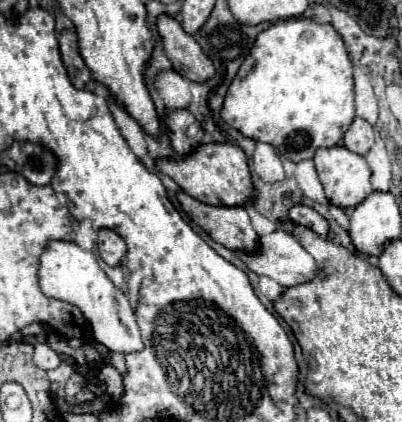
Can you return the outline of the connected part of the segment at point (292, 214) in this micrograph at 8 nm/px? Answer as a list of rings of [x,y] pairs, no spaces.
[[[297,203],[291,207],[289,211],[289,219],[293,223],[299,223],[299,225],[305,225],[309,229],[313,229],[315,233],[319,233],[321,237],[327,237],[327,231],[329,231],[329,225],[327,225],[327,219],[323,215],[319,215],[313,207],[309,205],[303,205],[303,203]]]

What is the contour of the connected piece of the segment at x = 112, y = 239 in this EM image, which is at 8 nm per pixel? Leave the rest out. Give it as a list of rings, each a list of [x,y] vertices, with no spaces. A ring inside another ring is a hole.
[[[99,229],[99,241],[97,241],[97,247],[99,247],[99,255],[101,259],[107,263],[107,265],[119,265],[127,247],[125,247],[125,241],[111,229]]]

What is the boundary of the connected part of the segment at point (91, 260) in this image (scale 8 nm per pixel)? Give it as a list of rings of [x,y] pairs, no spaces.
[[[51,241],[41,255],[39,281],[45,295],[77,305],[91,323],[95,341],[103,343],[109,351],[133,353],[143,349],[141,333],[135,323],[135,311],[127,297],[107,279],[91,251],[81,249],[71,241]]]

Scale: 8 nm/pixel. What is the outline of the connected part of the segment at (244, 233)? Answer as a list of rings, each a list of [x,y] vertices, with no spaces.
[[[179,191],[177,201],[189,219],[199,225],[213,241],[225,245],[231,251],[255,251],[259,235],[253,231],[249,215],[243,207],[219,207],[207,205],[191,195]]]

